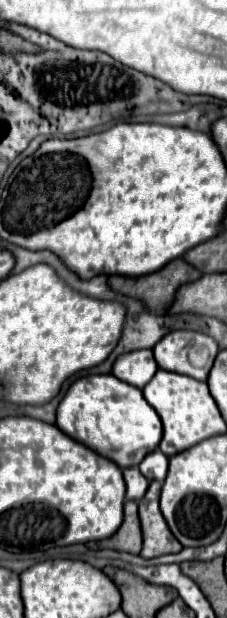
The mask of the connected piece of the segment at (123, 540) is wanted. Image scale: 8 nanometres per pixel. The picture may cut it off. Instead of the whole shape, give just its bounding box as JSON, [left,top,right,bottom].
[99,500,142,554]

